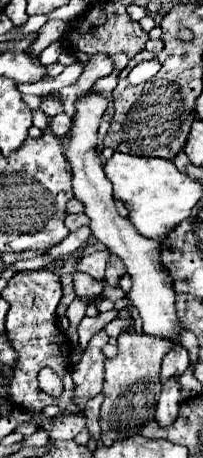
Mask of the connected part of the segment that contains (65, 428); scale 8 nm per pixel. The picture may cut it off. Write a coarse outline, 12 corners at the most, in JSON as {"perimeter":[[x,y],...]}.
{"perimeter":[[85,415],[55,417],[49,427],[51,441],[75,439],[85,429]]}

